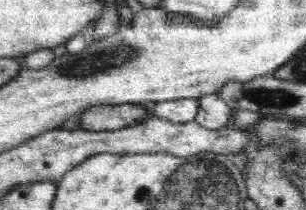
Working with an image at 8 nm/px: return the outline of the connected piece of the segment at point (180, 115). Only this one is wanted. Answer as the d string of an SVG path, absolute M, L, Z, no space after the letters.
M199 98L166 100L148 103L148 116L163 118L175 123L187 123L195 120L199 110Z

